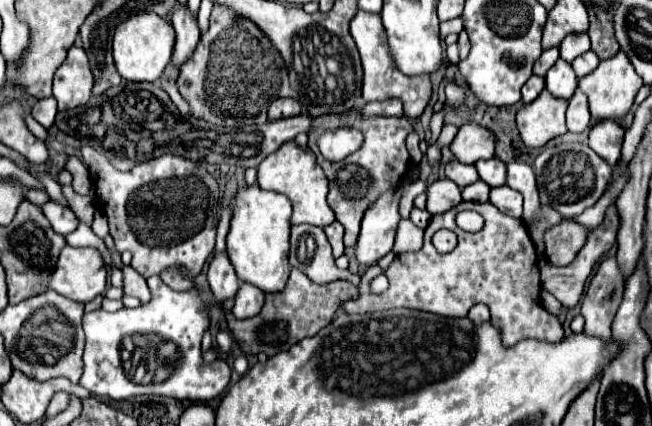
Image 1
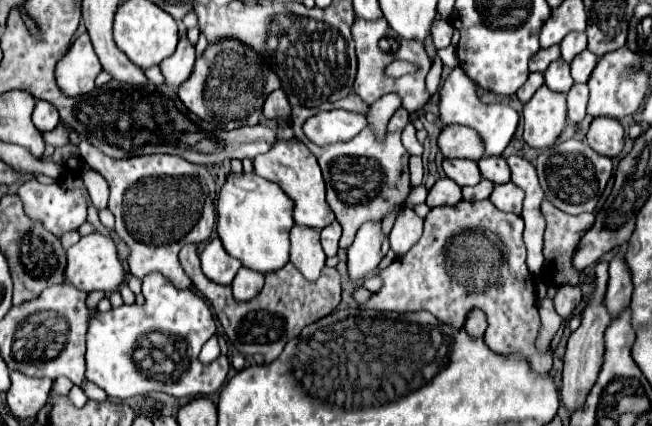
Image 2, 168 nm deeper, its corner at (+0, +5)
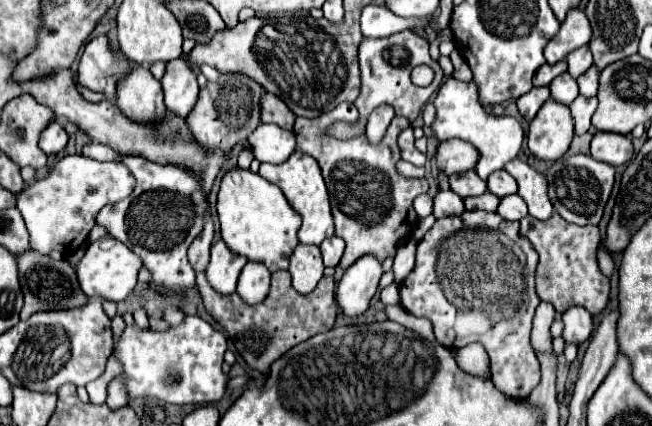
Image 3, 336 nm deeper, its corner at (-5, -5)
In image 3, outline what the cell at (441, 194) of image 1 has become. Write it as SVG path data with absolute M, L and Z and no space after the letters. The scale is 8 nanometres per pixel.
M451 189L449 191L439 191L435 195L435 205L433 205L433 215L437 219L441 217L451 217L451 215L461 215L465 211L465 205L463 205L463 199L453 193Z

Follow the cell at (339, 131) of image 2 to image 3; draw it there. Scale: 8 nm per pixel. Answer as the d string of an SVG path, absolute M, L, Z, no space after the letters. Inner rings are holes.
M401 31L395 33L391 37L383 37L383 39L369 39L365 37L359 45L359 63L361 63L361 93L357 97L357 109L359 109L359 121L355 123L345 123L345 121L337 121L331 127L325 129L325 133L329 137L335 139L353 139L353 137L361 137L365 135L365 125L367 125L367 117L371 115L371 111L383 103L393 107L397 116L407 117L409 121L415 121L419 117L419 113L423 111L423 107L427 105L429 97L441 87L443 83L443 69L439 67L439 63L435 63L429 57L429 43L425 37L413 33L413 31ZM417 65L429 65L435 71L435 79L429 87L419 89L411 83L409 73L413 67Z

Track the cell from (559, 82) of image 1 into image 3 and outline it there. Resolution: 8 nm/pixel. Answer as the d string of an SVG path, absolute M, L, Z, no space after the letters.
M569 73L555 77L555 81L549 85L549 89L551 89L551 97L563 105L571 105L575 101L575 97L579 95L577 81Z

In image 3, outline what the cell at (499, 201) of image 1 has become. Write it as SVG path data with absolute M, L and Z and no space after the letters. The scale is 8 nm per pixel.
M513 193L501 199L497 213L507 221L521 221L527 215L527 205L517 193Z

